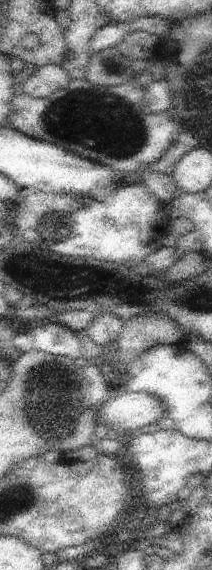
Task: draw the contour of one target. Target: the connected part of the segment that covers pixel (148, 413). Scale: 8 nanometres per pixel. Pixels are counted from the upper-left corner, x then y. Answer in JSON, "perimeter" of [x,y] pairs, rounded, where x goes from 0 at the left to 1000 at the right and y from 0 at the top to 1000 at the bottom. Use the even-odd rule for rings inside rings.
{"perimeter":[[[571,684],[542,700],[519,700],[453,718],[472,746],[552,749],[590,756],[651,754],[684,746],[797,733],[797,718],[769,700],[712,689],[594,688]]]}

